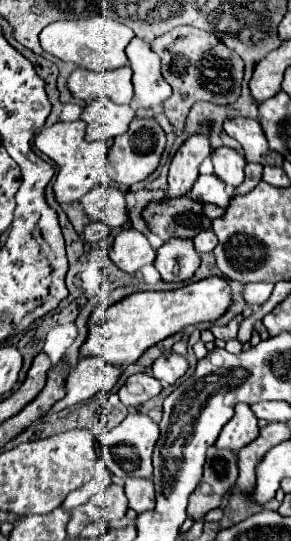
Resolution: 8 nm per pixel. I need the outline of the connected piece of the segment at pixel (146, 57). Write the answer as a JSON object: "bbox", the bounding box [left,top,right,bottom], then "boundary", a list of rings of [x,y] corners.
{"bbox":[126,37,172,109],"boundary":[[[138,37],[130,41],[130,45],[126,47],[126,55],[134,71],[132,83],[134,99],[138,101],[138,105],[142,109],[154,109],[162,105],[172,95],[172,87],[164,81],[160,73],[160,57],[156,57],[150,45],[140,41]]]}

